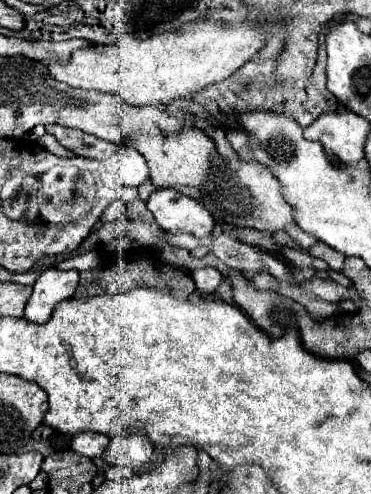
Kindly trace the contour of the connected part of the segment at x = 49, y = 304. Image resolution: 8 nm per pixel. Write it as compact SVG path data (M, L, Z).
M46 268L34 282L34 292L26 304L24 318L36 324L44 324L54 306L74 294L78 286L78 270Z

